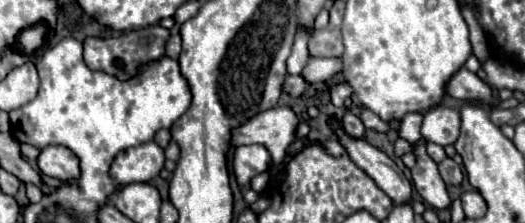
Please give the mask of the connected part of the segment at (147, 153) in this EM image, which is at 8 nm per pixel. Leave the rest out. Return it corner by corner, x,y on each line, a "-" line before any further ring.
145,142
135,148
127,148
119,156
121,160
115,160
111,166
111,176
117,184
149,182
159,176
165,164
163,148
155,142

